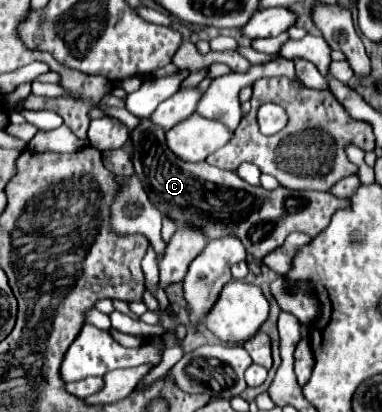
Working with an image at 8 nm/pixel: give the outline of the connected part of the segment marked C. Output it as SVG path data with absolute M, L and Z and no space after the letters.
M140 118L140 124L130 132L132 164L152 204L162 216L168 216L174 222L200 228L210 240L224 236L240 238L254 260L262 260L266 254L280 248L290 232L304 232L310 238L318 236L330 224L332 214L348 204L348 200L328 192L296 192L282 186L268 192L262 186L252 186L238 174L210 166L208 162L188 164L166 146L164 134L164 128L156 128L150 118Z

